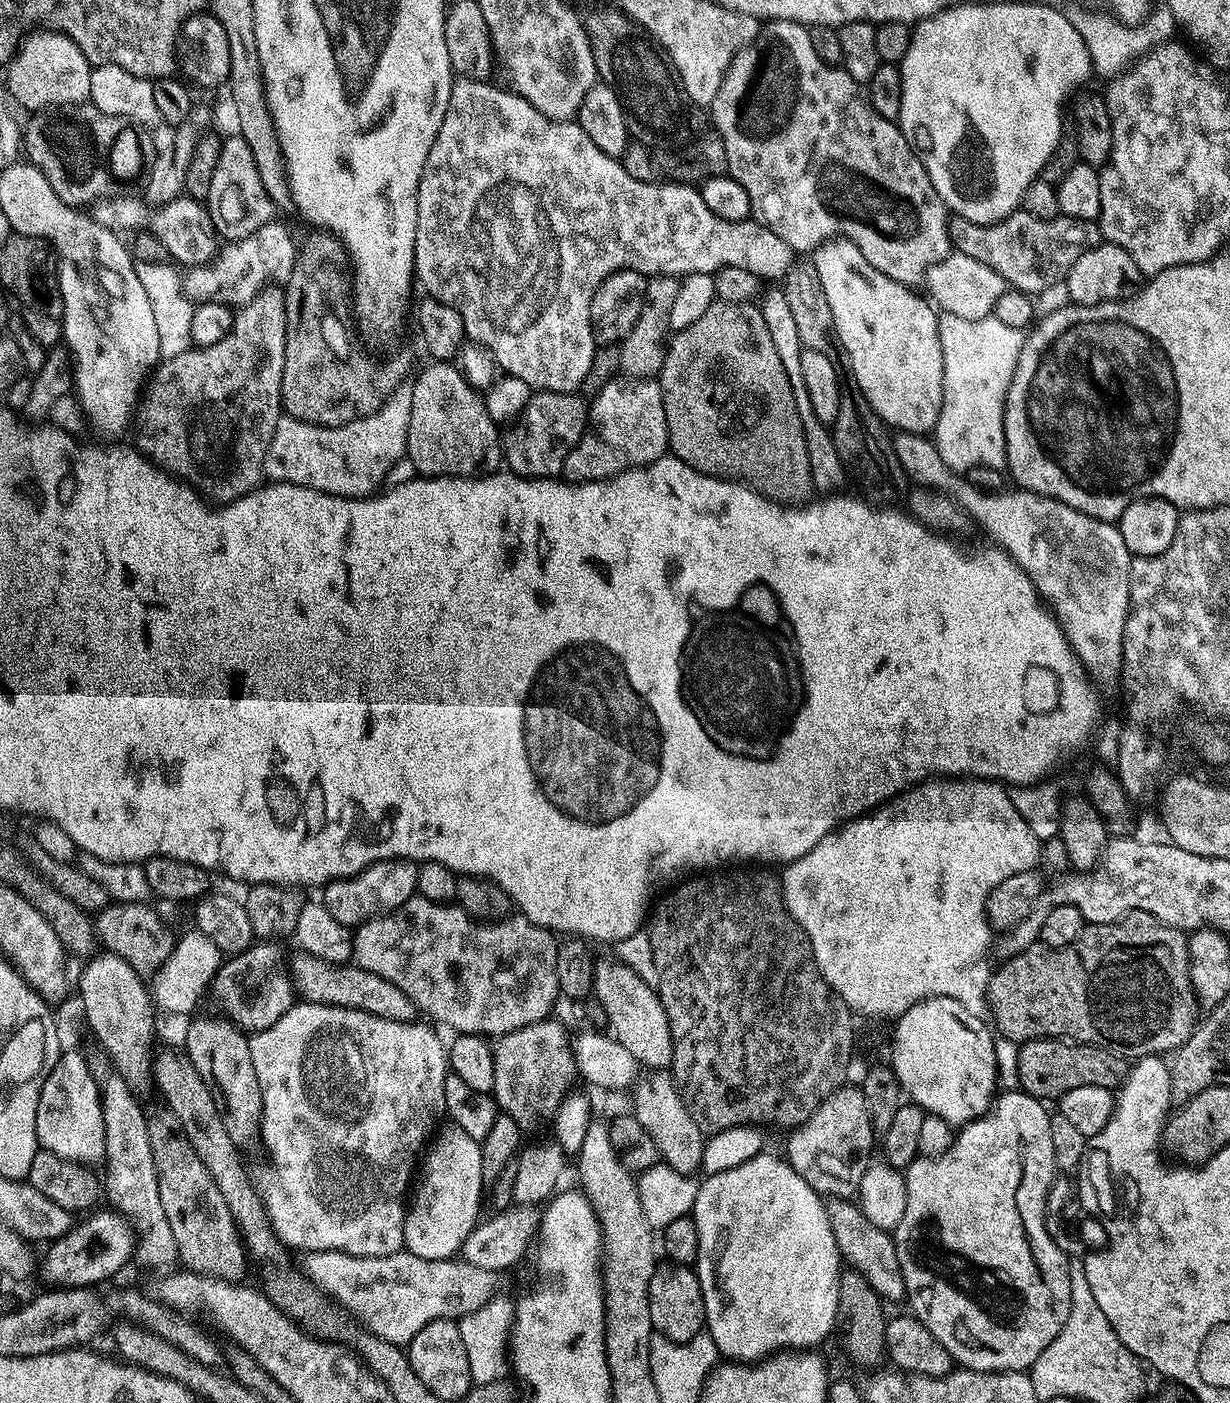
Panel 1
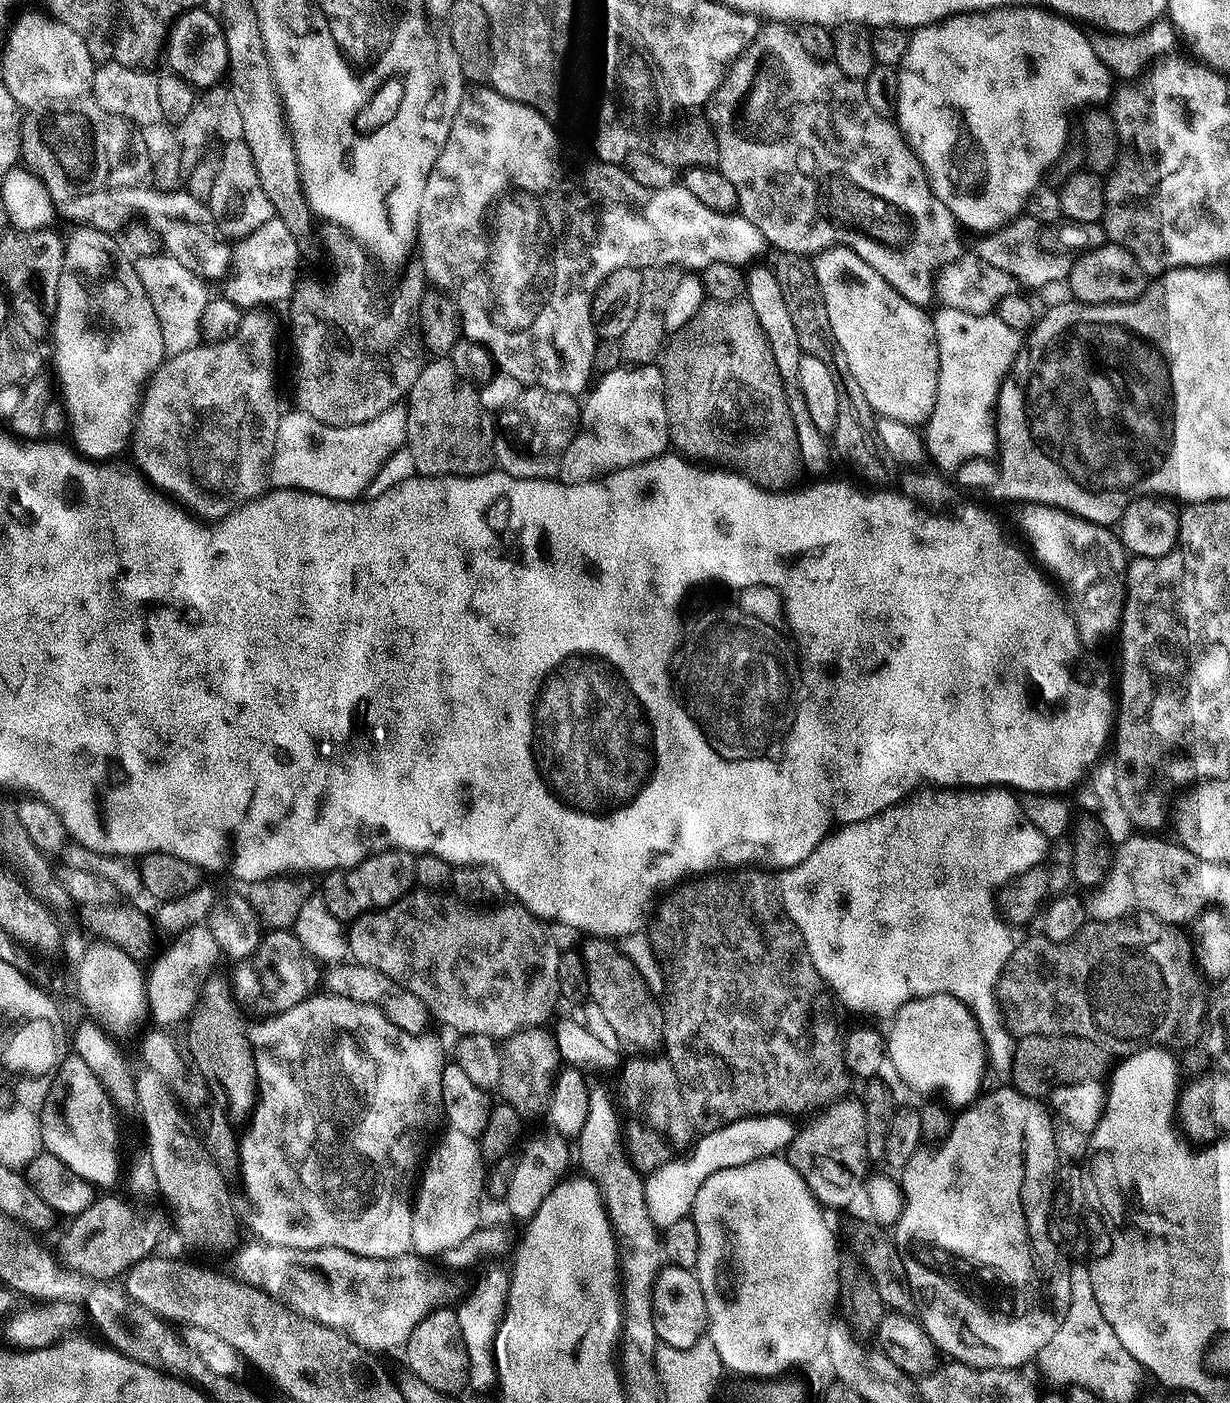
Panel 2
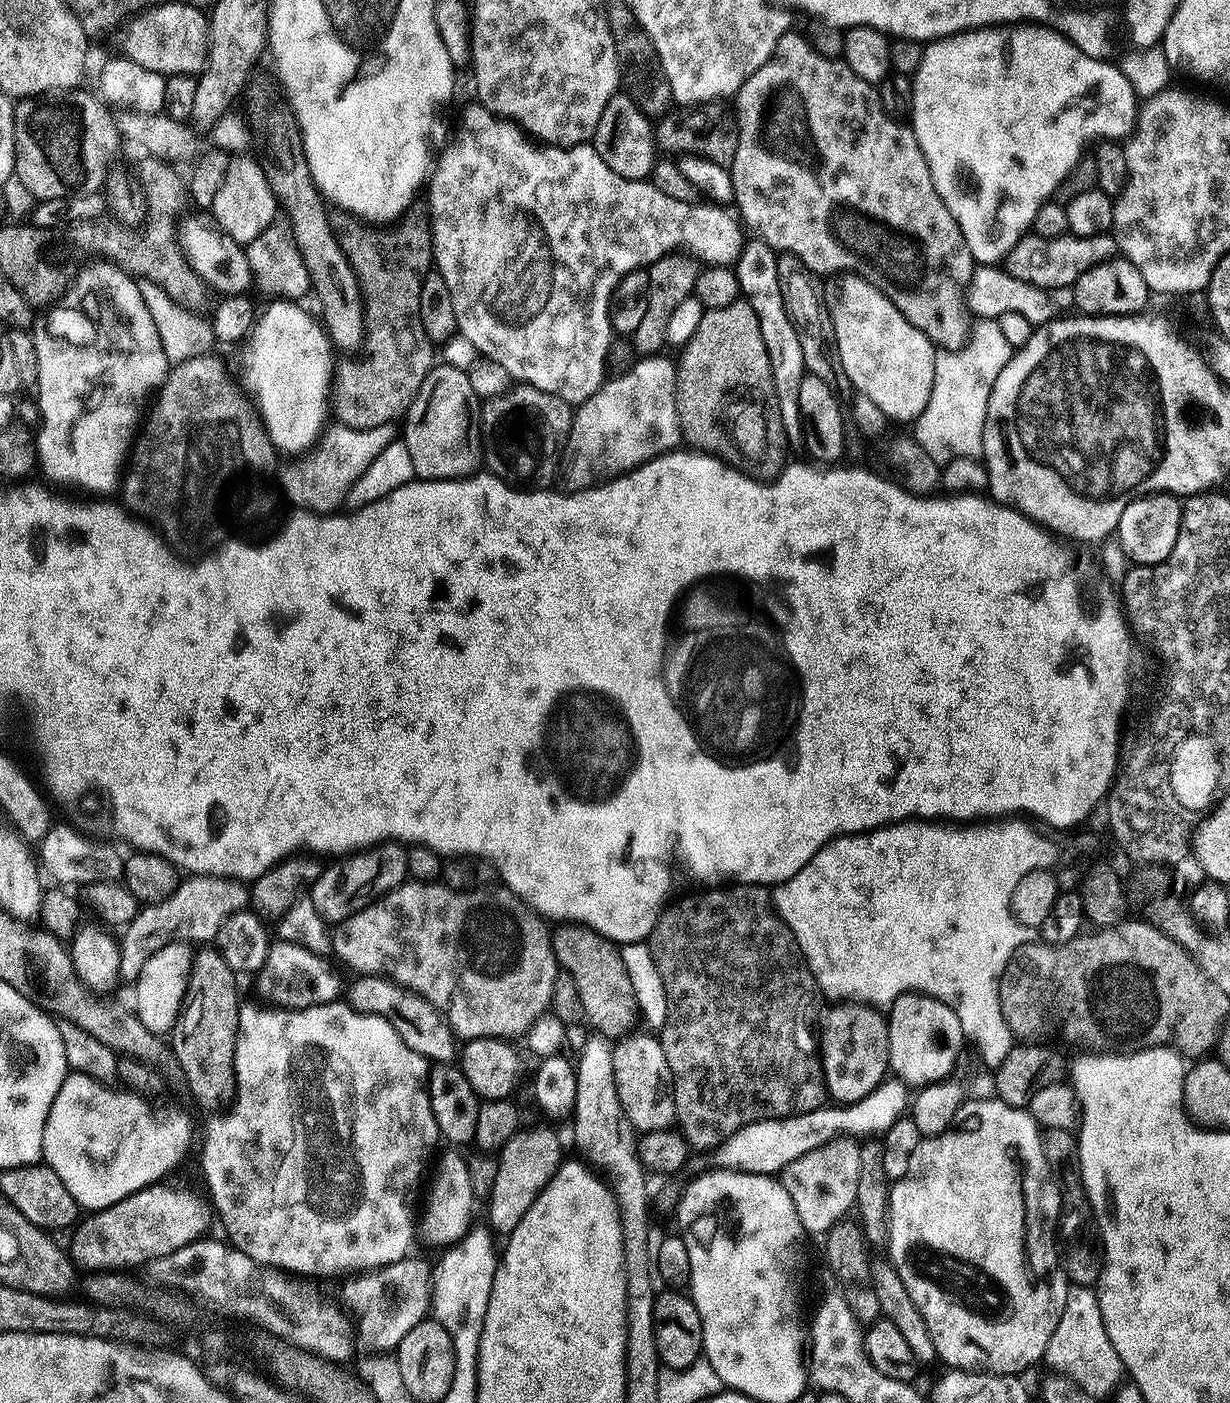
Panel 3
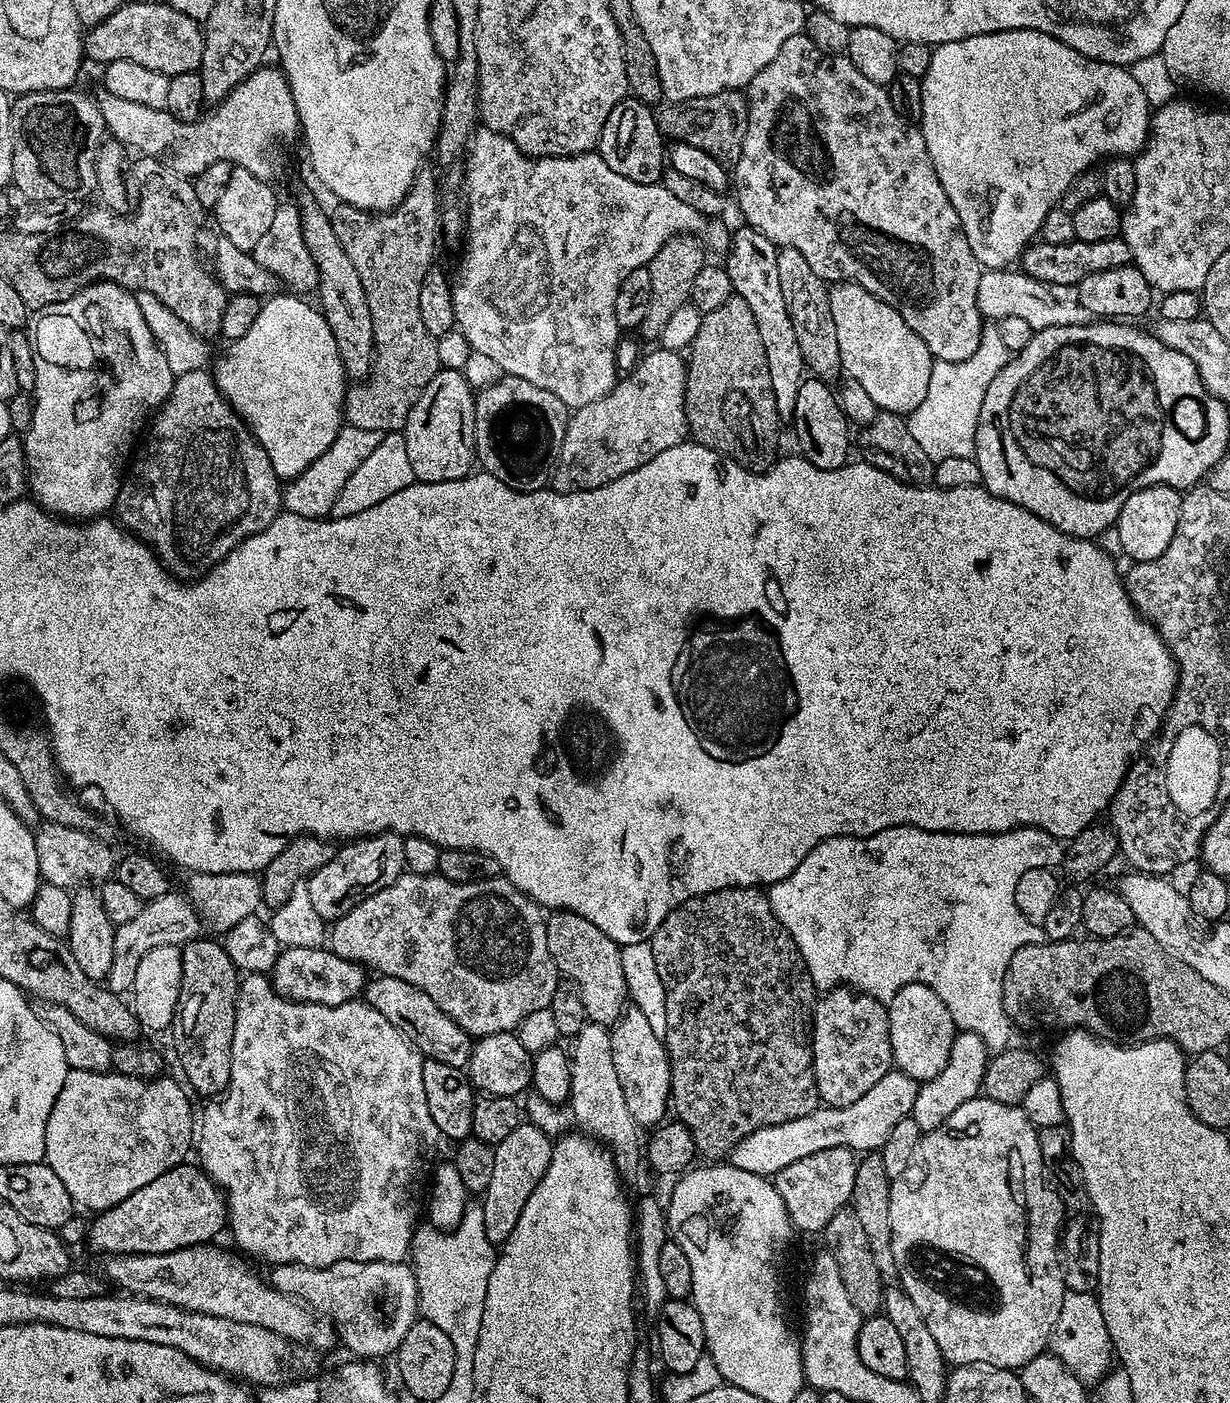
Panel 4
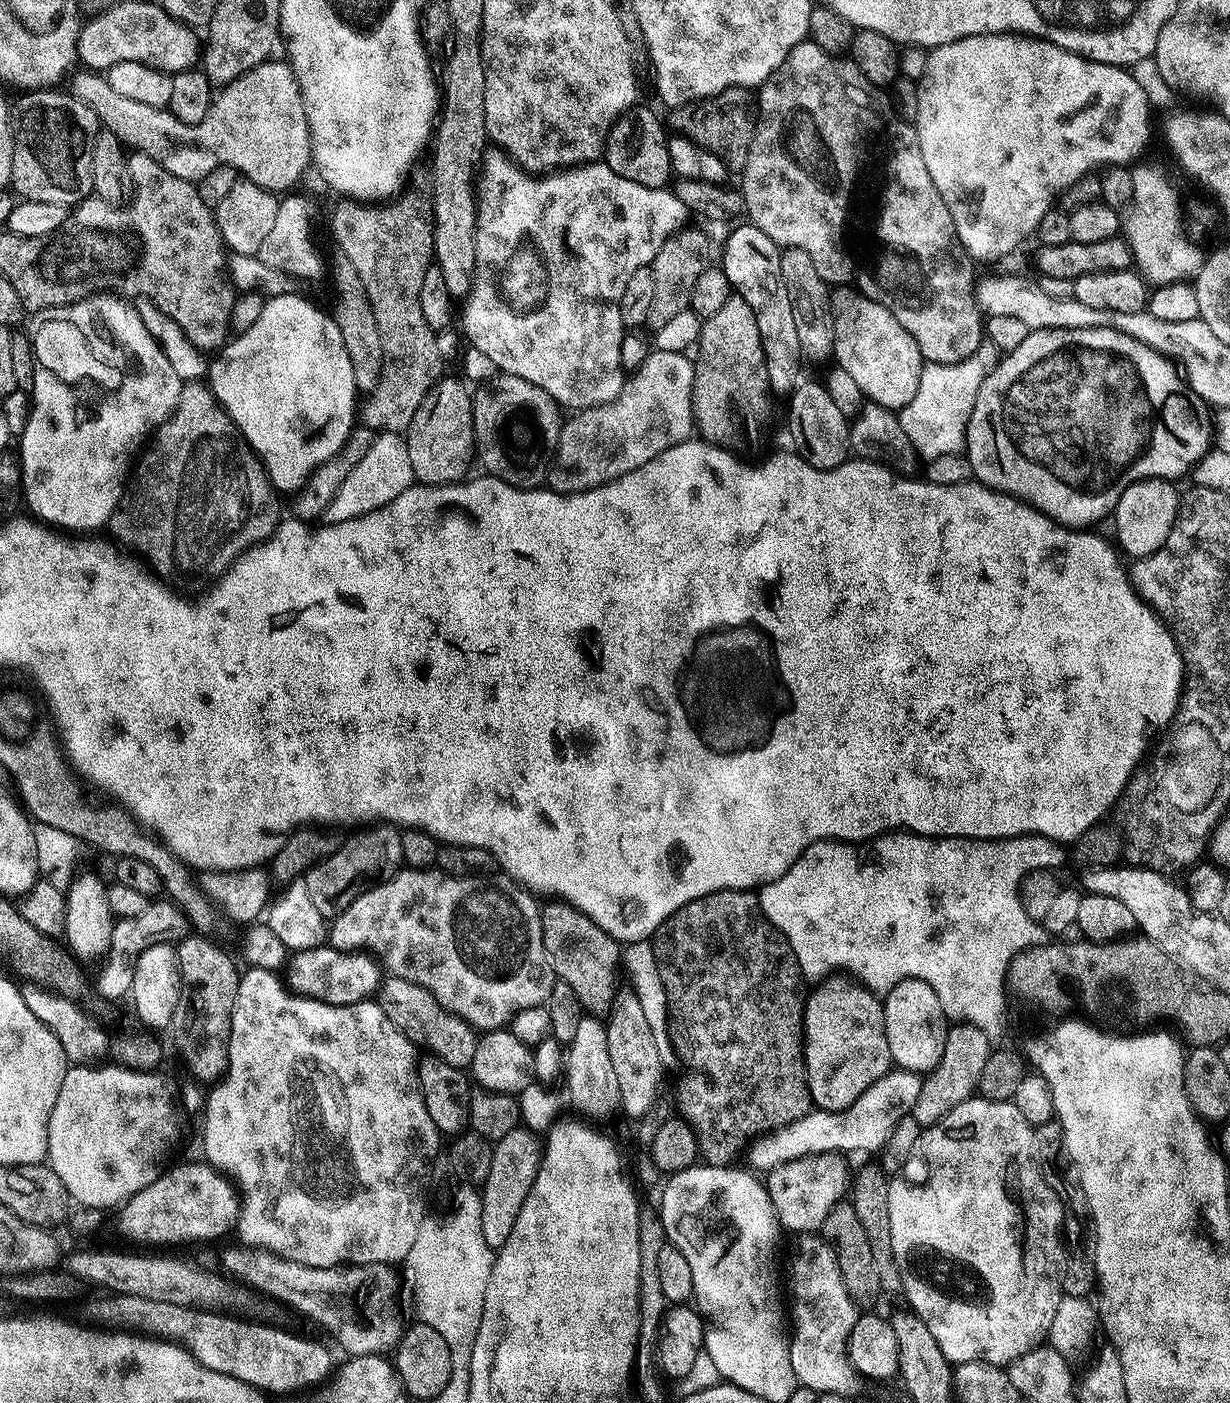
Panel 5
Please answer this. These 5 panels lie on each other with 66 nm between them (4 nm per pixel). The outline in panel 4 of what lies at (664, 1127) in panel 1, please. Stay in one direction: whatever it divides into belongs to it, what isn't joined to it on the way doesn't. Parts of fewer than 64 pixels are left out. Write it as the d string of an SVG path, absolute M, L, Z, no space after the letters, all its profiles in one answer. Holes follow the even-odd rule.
M635 1006L625 1007L610 1031L614 1070L618 1070L618 1083L622 1086L622 1098L626 1098L626 1110L630 1110L638 1126L659 1125L665 1119L664 1111L667 1108L669 1111L672 1094L672 1065L668 1063L668 1052L661 1033L646 1022L646 1014Z

